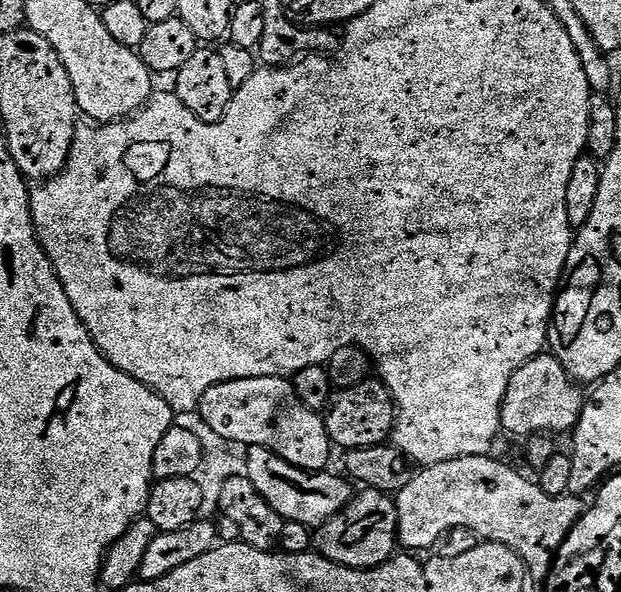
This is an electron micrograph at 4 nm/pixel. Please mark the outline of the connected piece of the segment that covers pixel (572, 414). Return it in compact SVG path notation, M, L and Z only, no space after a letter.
M543 351L533 357L508 385L502 404L502 429L514 437L529 439L535 435L569 434L577 425L584 404L583 386L570 377L557 357Z

